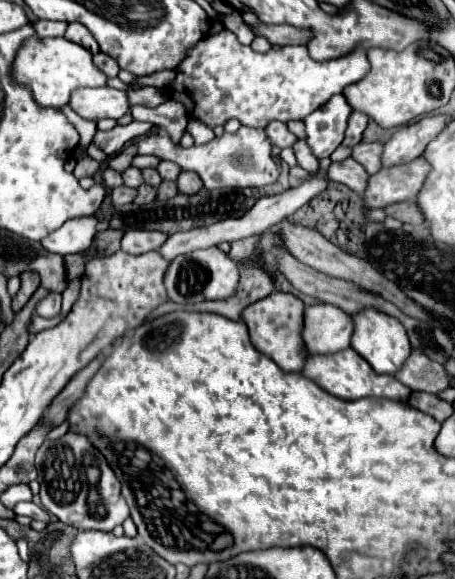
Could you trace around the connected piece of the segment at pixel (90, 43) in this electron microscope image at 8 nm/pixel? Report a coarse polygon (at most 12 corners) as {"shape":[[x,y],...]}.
{"shape":[[69,23],[65,39],[99,53],[99,45],[87,27]]}

